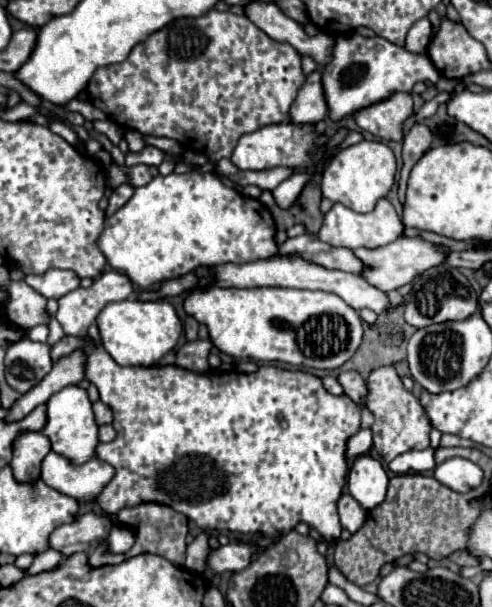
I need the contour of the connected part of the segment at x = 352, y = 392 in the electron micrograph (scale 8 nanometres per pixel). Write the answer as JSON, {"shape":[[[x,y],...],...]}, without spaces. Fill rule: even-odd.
{"shape":[[[354,370],[340,372],[340,374],[338,374],[338,382],[342,384],[344,392],[346,392],[356,404],[364,404],[366,386],[364,386],[364,378],[362,378],[358,372],[354,372]]]}

